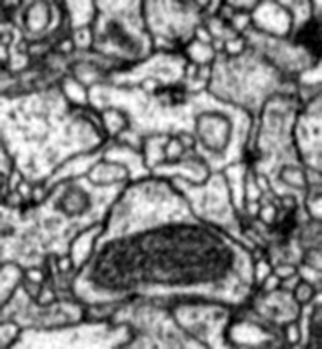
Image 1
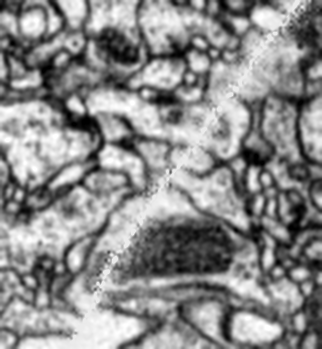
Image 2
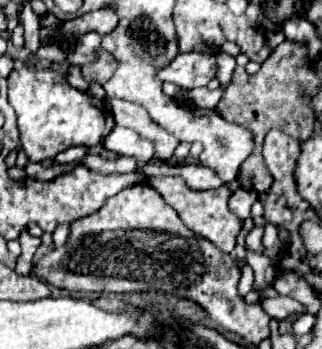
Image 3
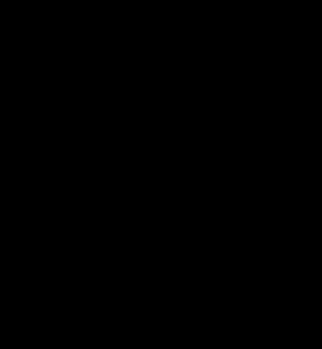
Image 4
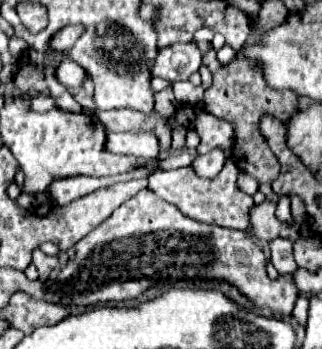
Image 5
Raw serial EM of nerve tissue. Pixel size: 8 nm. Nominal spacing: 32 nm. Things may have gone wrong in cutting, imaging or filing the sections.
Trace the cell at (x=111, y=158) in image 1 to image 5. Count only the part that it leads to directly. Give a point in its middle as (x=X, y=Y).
(x=122, y=143)

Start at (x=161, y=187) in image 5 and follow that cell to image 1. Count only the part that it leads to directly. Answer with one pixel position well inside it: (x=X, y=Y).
(x=211, y=202)

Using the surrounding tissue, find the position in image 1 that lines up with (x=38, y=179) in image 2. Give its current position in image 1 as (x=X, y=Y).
(x=42, y=172)

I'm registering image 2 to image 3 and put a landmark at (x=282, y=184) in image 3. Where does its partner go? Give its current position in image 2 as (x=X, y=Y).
(x=286, y=151)

